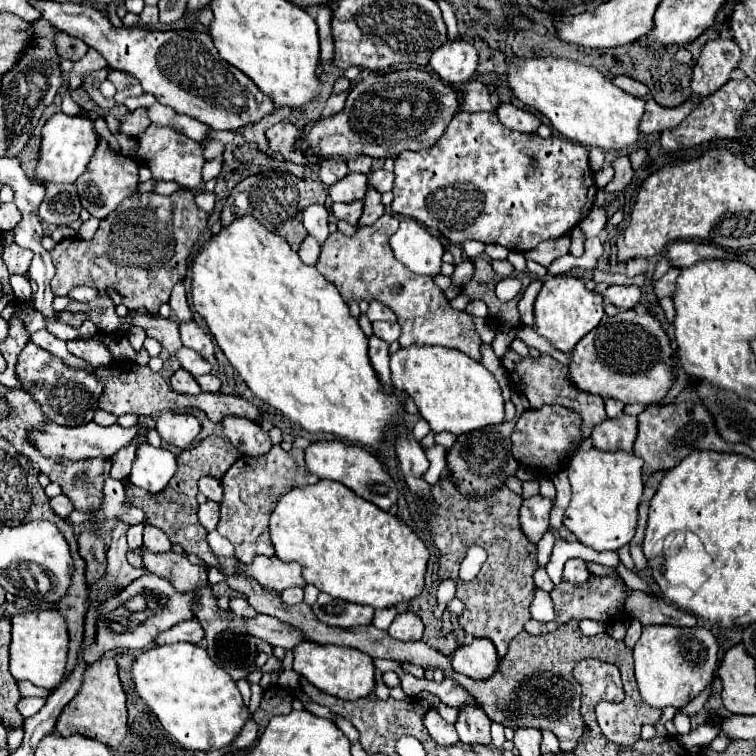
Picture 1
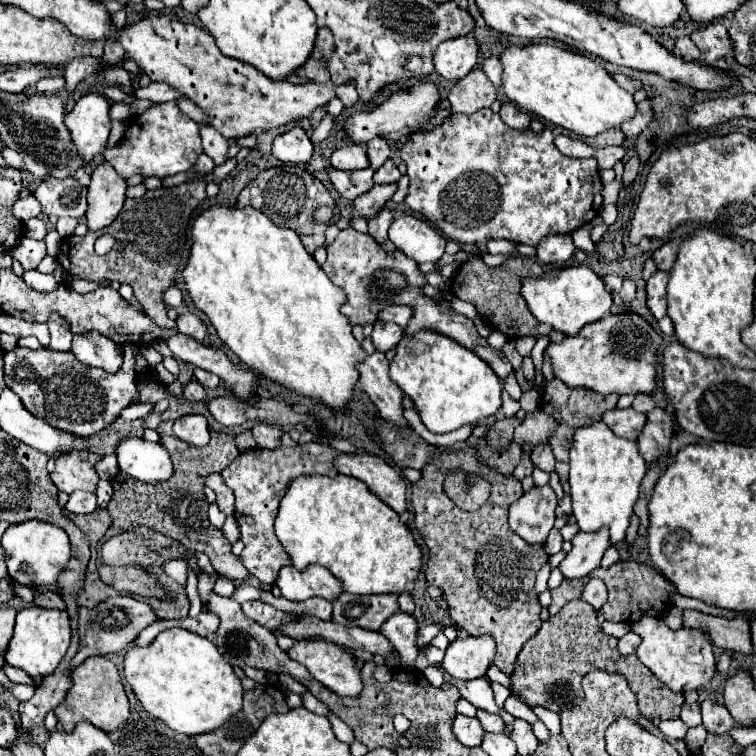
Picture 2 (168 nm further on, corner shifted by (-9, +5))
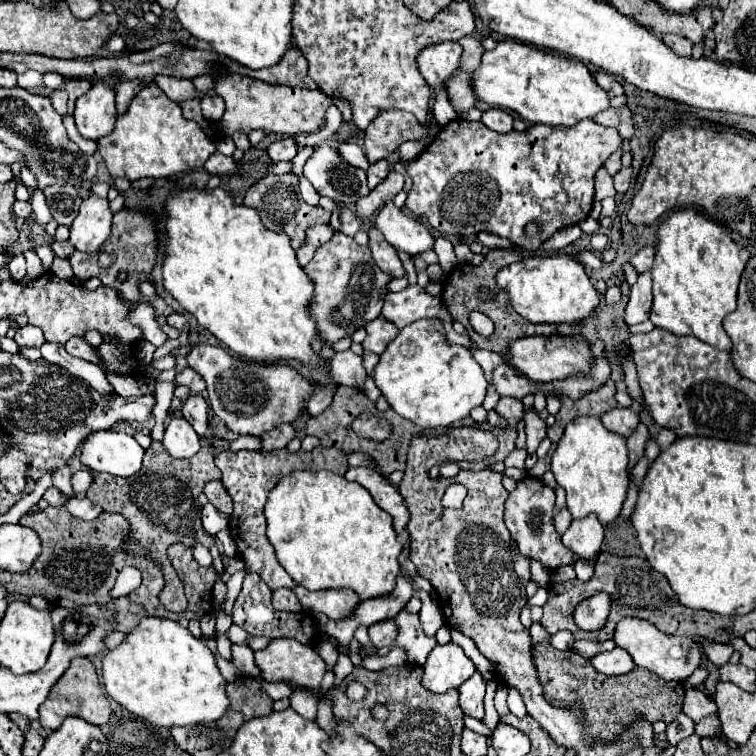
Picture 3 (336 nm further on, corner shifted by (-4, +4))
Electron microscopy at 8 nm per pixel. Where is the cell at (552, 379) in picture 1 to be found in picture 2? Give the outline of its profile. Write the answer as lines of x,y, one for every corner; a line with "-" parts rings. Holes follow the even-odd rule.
552,379
552,381
544,381
544,387
540,391
540,407
542,411
554,415
558,421
560,421
560,429
556,429
556,433
552,433
552,441
550,441
550,447
554,451
554,457
556,461
560,463
568,463
570,461
570,447
572,447
572,437
578,429
586,427
586,425
592,425
596,421
602,419
604,411
610,411
610,409
616,409
616,401
618,401
618,395
600,395
596,391
588,391
588,389
572,389
568,385
564,385
560,379

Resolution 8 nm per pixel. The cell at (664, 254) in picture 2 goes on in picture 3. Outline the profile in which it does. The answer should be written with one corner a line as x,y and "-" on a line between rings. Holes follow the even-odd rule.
645,246
645,248
641,248
631,260
629,260
629,264
641,274
641,272
649,272
651,270
651,266
653,266
653,254
655,254
655,248
653,246

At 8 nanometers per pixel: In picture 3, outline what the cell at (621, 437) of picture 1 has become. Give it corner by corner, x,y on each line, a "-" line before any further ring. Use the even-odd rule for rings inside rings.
613,408
607,414
601,416
603,426
615,434
621,434
623,438
631,436
635,432
635,426
639,424
639,414
633,408

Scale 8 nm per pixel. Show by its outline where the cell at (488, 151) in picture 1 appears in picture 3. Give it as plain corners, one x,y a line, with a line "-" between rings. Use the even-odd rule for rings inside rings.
453,120
453,128
445,126
435,140
417,156
407,162
407,172
413,180
405,208
423,224
431,226
439,234
461,234
469,236
479,230
497,234
511,240
517,246
535,250
551,234
565,226
579,224
591,212
593,204
593,178
603,162
623,144
621,136
593,120
583,120
575,126
529,126
527,132
499,134
483,126
481,122
-
533,222
539,232
535,236
525,234
525,226

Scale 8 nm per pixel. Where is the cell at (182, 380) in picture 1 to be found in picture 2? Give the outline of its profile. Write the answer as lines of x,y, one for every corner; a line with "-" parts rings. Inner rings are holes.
192,379
192,381
188,381
188,383
184,385
182,395
184,395
188,401
204,401
204,399
206,399
206,389
204,389
196,379

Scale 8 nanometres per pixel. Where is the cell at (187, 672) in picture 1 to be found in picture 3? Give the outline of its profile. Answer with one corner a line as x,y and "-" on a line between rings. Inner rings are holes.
147,616
143,618
125,640
111,652
103,656
103,684
107,694
125,710
135,716
145,718
155,726
187,726
199,722
215,722
227,710
227,694
225,694
225,678
221,676
213,652
205,646
203,640
197,640
183,628
179,622

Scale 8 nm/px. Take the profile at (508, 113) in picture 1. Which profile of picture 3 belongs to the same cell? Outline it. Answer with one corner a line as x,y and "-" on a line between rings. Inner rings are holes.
489,108
489,110
483,112
481,122
483,122
487,128
495,130
495,132
509,132
509,130
513,130
513,118
511,118
511,114
507,114
505,110

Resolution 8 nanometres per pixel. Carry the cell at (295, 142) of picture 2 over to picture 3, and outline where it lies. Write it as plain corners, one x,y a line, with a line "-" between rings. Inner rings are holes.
285,138
285,140
271,142
267,146
267,154
269,154
271,162
281,162
281,160
289,162
297,154
297,142
293,138

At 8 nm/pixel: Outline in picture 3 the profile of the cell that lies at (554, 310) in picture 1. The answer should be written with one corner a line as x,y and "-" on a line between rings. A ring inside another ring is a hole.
569,254
523,258
515,264
503,266
495,278
499,288
509,292
515,310
529,322
575,324
585,320
599,304
599,294
585,274
583,264

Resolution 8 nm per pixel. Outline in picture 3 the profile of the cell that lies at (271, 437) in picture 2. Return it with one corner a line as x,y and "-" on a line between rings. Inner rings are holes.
283,424
283,426
277,426
275,430
269,430
267,434
261,436
261,444
263,444
263,450
281,450
285,448
291,440
295,438
295,428
291,424

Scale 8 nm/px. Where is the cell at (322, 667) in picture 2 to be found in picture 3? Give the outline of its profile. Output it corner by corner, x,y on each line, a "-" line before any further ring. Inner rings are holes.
275,638
267,644
267,648
255,652
255,664
259,668
259,678
265,682
287,682
293,688
307,688
307,690
317,690
323,674
327,672
325,662
317,654
313,646
301,644
291,638

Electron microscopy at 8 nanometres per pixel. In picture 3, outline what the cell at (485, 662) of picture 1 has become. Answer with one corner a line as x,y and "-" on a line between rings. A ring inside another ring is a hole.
445,644
435,646
423,666
423,686
433,694
443,694
459,688
475,672
473,662
463,654
461,646

